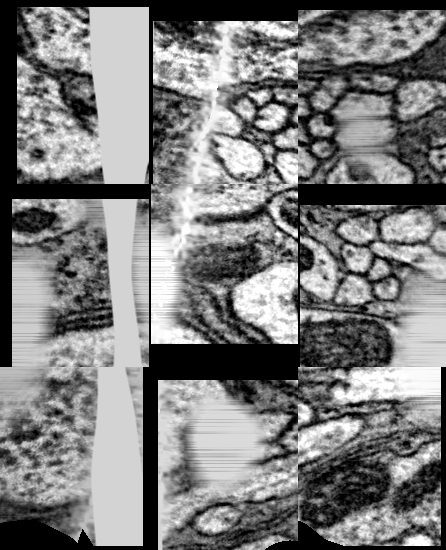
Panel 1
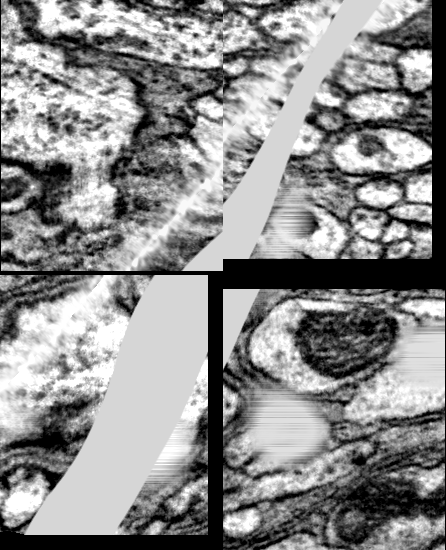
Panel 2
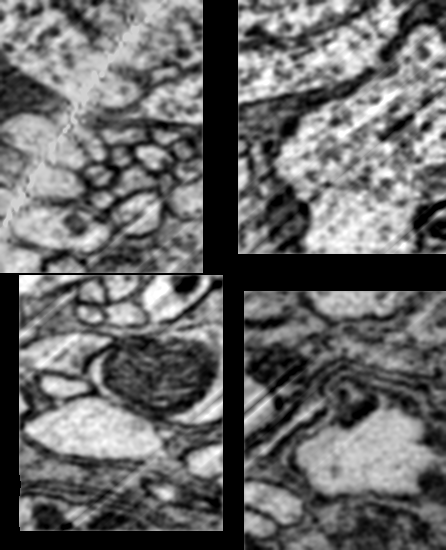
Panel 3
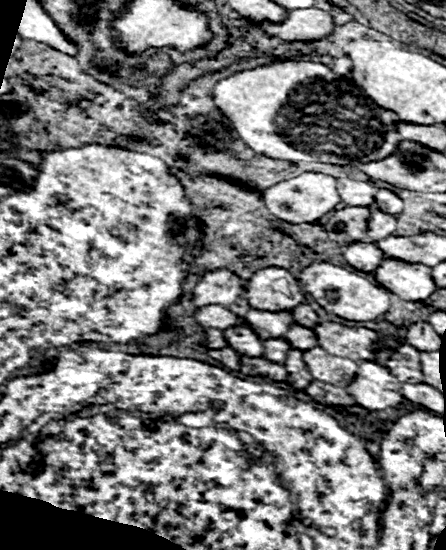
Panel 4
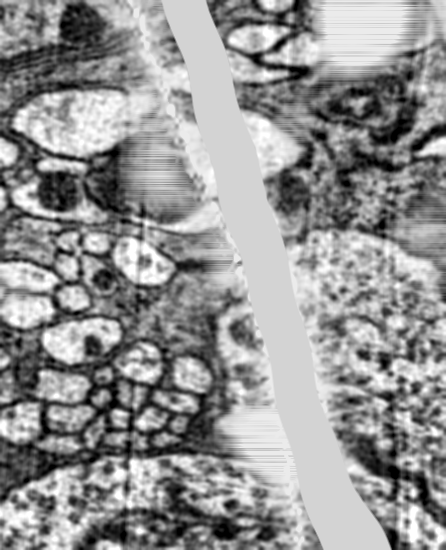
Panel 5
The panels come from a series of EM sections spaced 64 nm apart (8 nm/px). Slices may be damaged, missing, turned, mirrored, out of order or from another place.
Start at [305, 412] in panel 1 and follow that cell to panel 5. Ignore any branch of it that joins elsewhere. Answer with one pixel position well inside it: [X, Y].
[243, 70]

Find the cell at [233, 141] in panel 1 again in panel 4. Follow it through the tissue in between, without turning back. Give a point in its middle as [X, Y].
[221, 286]

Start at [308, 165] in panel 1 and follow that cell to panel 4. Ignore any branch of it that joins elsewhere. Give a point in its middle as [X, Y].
[260, 293]

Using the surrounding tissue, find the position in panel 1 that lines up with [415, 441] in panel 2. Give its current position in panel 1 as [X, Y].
[396, 428]

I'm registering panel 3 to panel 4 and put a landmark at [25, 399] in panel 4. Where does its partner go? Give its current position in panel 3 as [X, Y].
[376, 18]

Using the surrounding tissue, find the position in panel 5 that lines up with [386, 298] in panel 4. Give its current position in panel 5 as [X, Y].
[44, 333]

